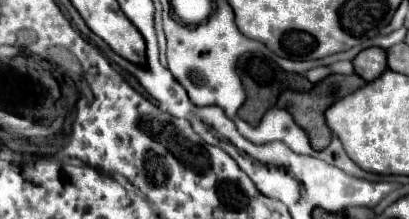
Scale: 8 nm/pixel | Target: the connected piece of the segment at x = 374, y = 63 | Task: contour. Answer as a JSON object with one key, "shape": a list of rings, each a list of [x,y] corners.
{"shape":[[[366,48],[354,60],[354,72],[366,82],[372,82],[386,70],[386,52],[382,48]]]}

